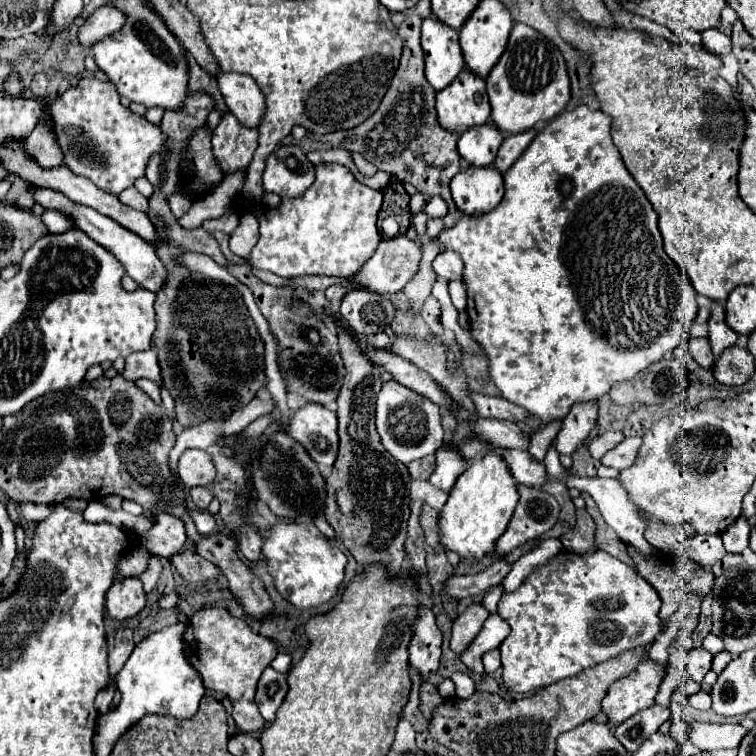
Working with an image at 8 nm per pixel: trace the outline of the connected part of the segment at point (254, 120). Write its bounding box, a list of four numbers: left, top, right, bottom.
[218,73,266,129]

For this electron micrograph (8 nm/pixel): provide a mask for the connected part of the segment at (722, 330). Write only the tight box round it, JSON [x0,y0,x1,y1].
[708,303,738,359]

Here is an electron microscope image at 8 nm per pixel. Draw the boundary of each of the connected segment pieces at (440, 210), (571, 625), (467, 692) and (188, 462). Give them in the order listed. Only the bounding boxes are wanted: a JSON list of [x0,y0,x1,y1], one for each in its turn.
[[424,197,448,219],[498,549,662,693],[450,673,474,699],[178,449,216,489]]

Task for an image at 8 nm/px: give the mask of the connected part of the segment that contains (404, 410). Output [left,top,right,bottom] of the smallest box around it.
[376,381,444,463]

